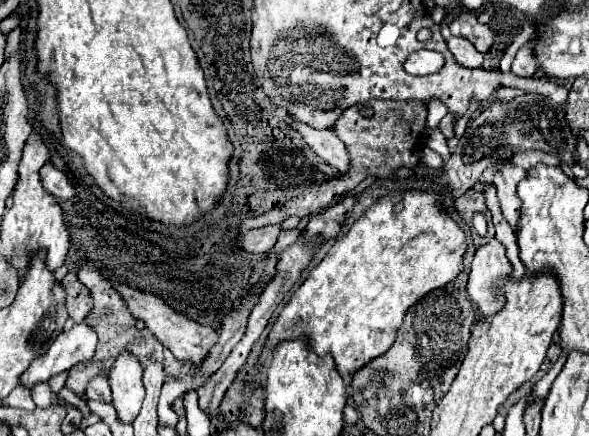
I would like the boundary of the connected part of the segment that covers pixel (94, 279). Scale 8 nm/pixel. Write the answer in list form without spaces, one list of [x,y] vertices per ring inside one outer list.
[[[86,263],[86,265],[82,265],[78,269],[78,279],[92,291],[92,297],[94,297],[94,309],[90,313],[90,321],[96,327],[96,333],[98,333],[98,347],[96,347],[96,353],[94,353],[92,359],[72,367],[72,371],[68,375],[68,381],[66,381],[68,389],[72,389],[76,395],[82,397],[88,381],[96,375],[96,371],[104,369],[108,373],[108,367],[112,367],[112,363],[116,361],[116,355],[120,355],[120,351],[132,351],[140,359],[142,365],[148,365],[148,363],[154,363],[154,361],[164,363],[166,375],[176,375],[176,371],[184,371],[184,367],[180,367],[176,363],[176,357],[158,339],[154,339],[154,335],[146,327],[136,329],[136,319],[128,311],[124,299],[120,297],[120,293],[112,287],[112,283],[104,275],[104,271],[100,271],[92,263]]]

